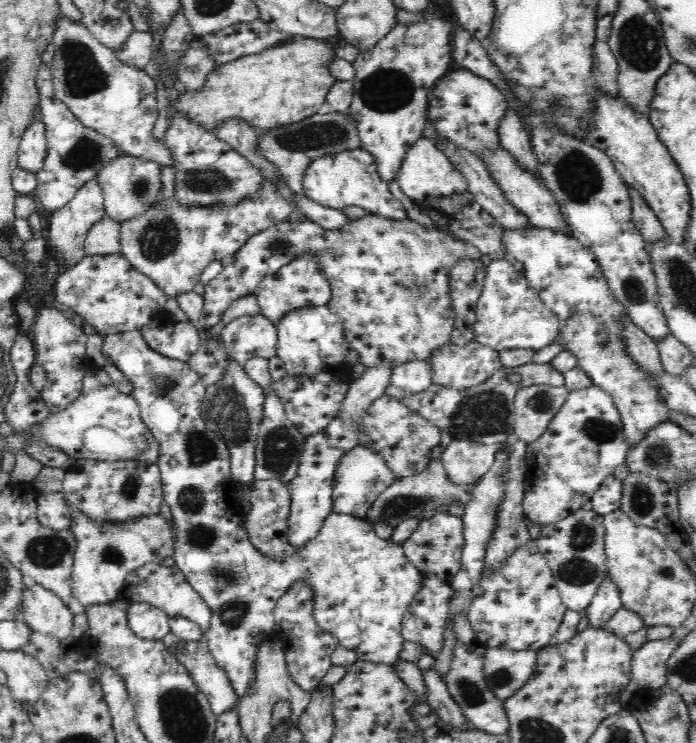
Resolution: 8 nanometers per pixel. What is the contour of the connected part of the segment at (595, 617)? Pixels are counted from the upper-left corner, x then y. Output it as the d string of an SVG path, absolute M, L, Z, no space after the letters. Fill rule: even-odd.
M608 574L605 581L598 588L598 592L594 594L590 606L584 611L584 615L589 621L589 627L601 629L605 627L614 617L614 614L622 608L620 592L616 587L616 583Z

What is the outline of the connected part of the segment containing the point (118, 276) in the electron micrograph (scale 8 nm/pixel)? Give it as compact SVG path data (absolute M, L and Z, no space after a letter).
M121 253L85 256L72 268L60 272L55 282L55 299L69 306L94 326L99 334L141 331L154 314L164 310L168 295L154 281L131 266Z

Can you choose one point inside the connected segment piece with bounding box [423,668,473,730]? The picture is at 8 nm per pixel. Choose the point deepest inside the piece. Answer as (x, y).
(439, 699)

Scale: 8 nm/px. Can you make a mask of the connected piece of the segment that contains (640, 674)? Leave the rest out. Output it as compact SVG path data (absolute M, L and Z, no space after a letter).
M672 638L646 641L633 653L631 678L641 690L657 689L667 684L668 670L666 664L676 652L679 640Z

